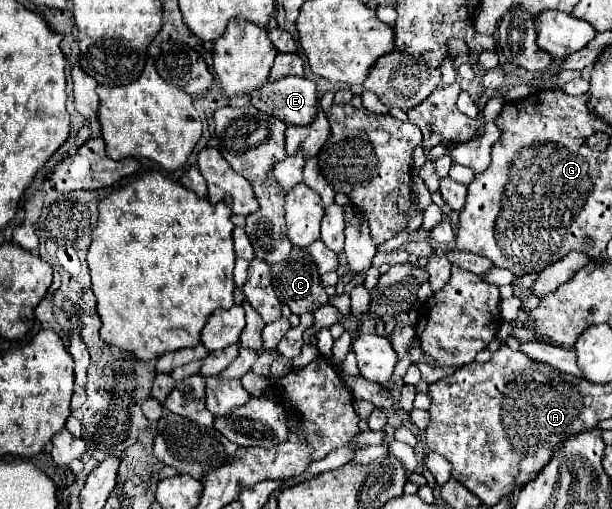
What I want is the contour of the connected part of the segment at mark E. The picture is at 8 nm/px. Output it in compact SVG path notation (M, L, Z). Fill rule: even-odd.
M285 76L249 92L251 104L285 124L309 124L317 114L317 86L303 76Z

